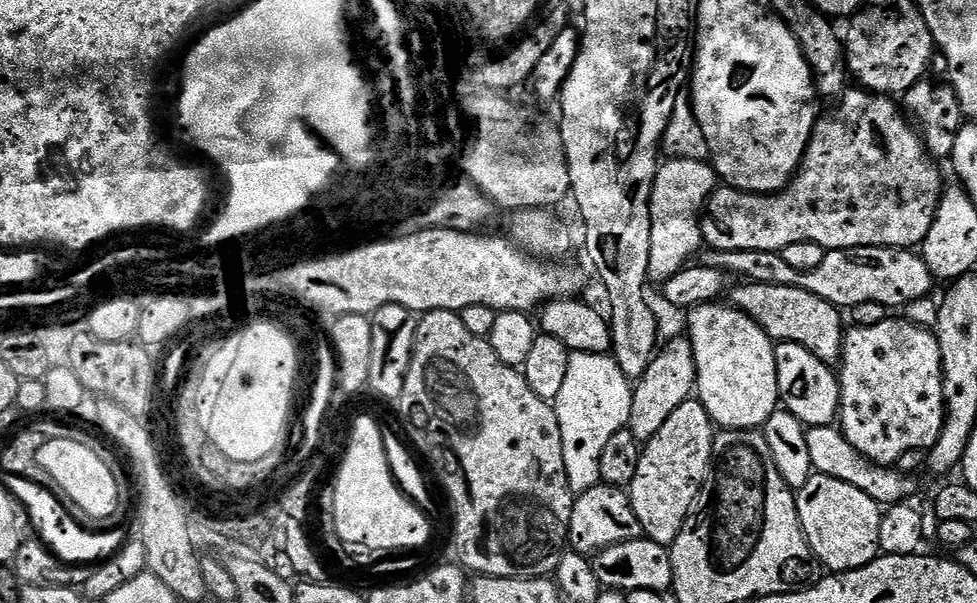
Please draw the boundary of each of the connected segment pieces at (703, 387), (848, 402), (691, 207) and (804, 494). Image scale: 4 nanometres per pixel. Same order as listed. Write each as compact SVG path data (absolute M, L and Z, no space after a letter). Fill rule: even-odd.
M724 302L698 304L687 313L688 331L695 364L694 392L700 404L708 411L713 425L724 430L756 430L769 420L780 404L776 350L774 342L760 327L735 306L727 308Z
M889 318L869 328L852 326L845 331L838 361L838 428L866 459L892 466L902 454L929 450L938 442L945 419L944 395L938 383L939 359L933 333L904 318Z
M669 159L657 167L656 180L652 183L649 281L669 280L674 274L689 267L693 259L691 256L702 248L704 203L715 190L716 184L718 177L711 163L703 160Z
M813 474L806 482L806 486L802 486L795 493L795 498L796 513L800 519L800 528L804 532L804 539L808 541L808 548L823 567L824 564L828 567L829 573L849 572L855 568L866 566L870 561L876 559L881 551L879 524L882 508L876 504L873 498L846 482L819 474Z

